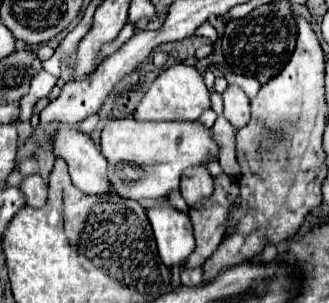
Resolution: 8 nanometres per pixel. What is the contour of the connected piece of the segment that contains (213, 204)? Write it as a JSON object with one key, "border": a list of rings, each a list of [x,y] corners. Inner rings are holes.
{"border":[[[219,173],[213,177],[213,193],[207,197],[207,201],[197,201],[189,207],[189,217],[193,221],[193,235],[195,235],[195,249],[191,257],[187,257],[187,263],[183,263],[185,269],[203,267],[203,263],[215,253],[219,247],[225,231],[227,231],[227,213],[233,205],[235,197],[239,195],[239,187],[233,181],[233,177]]]}

